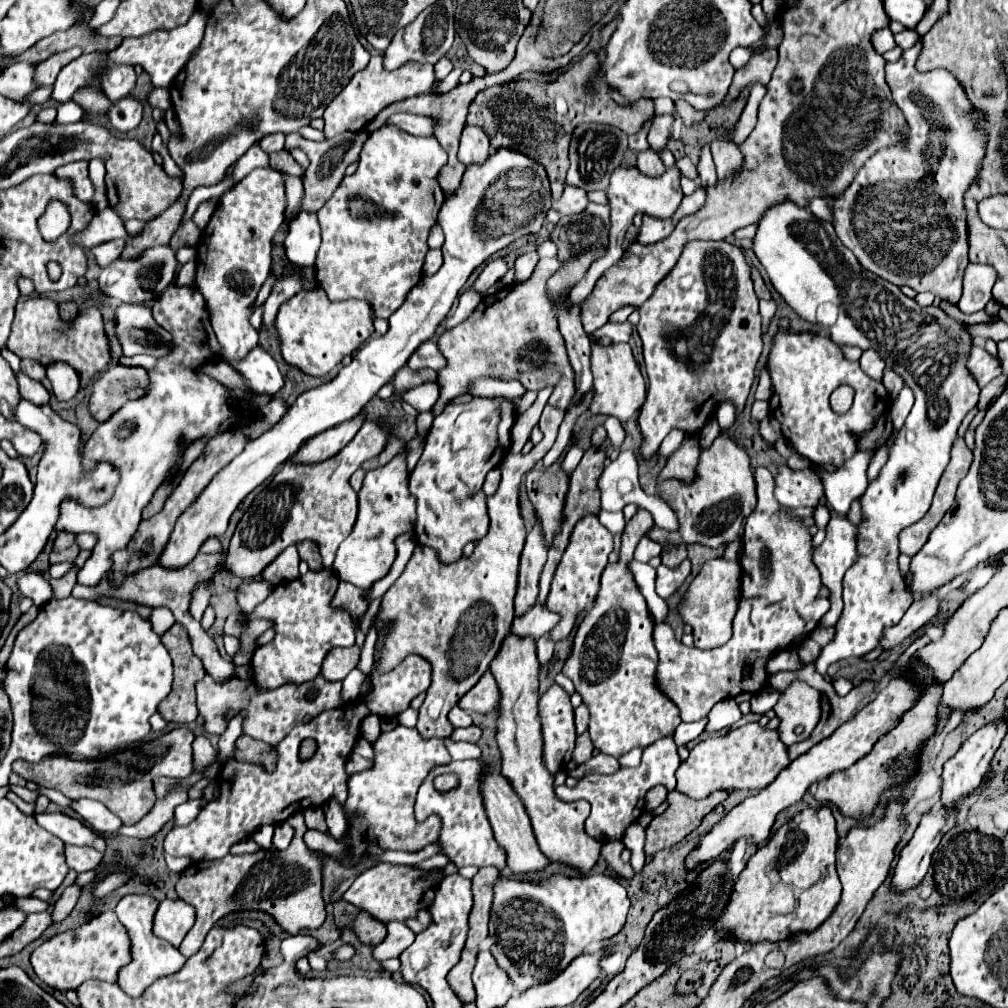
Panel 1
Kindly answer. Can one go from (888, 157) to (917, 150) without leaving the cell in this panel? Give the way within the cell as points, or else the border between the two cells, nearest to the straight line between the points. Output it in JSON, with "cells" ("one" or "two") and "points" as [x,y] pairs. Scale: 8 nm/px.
{"cells":"one","points":[[914,154]]}

